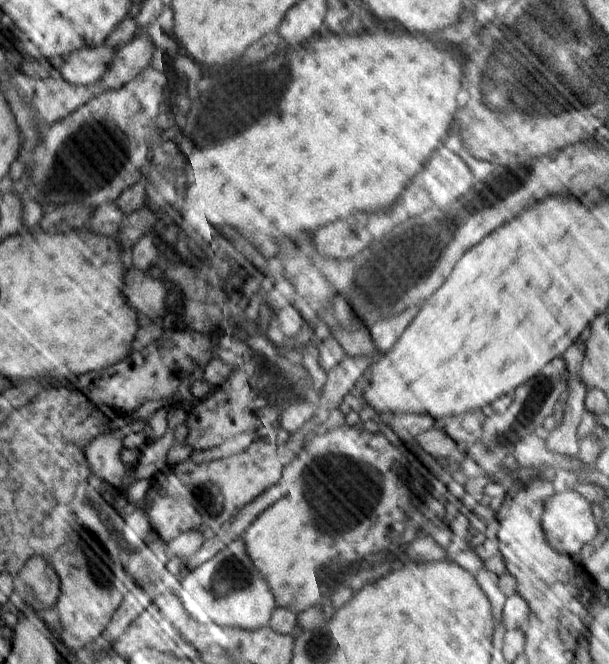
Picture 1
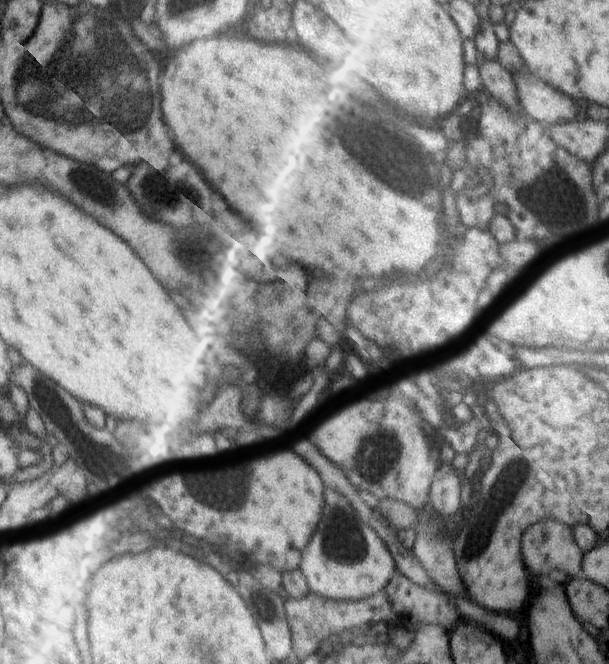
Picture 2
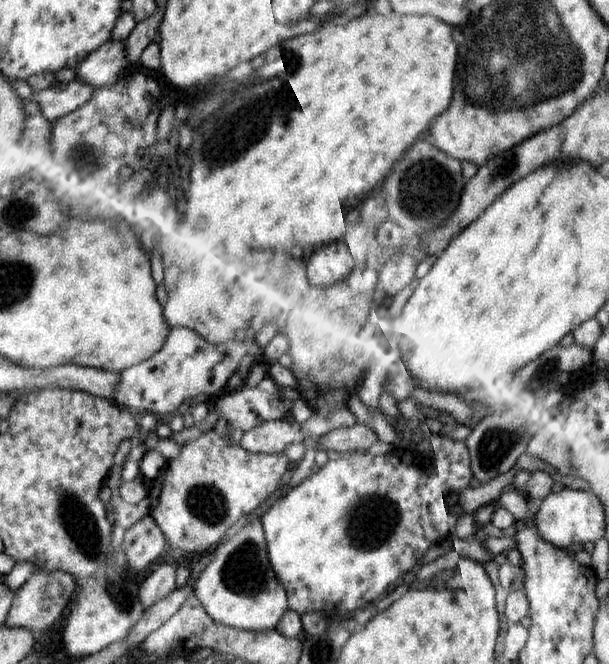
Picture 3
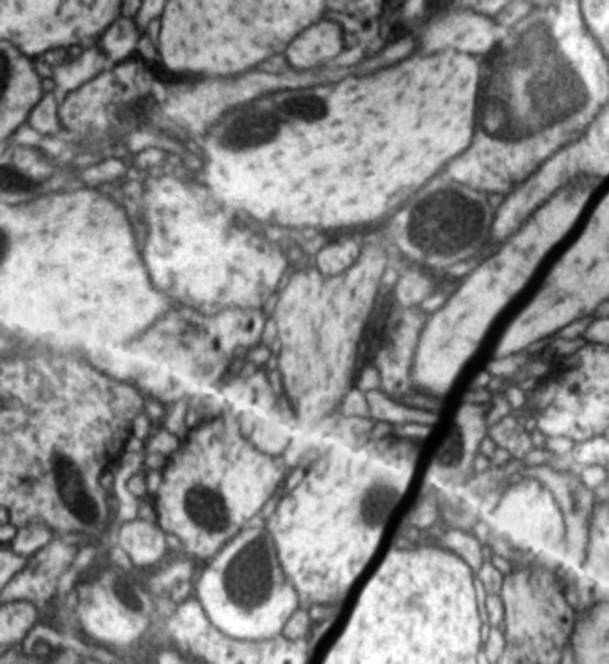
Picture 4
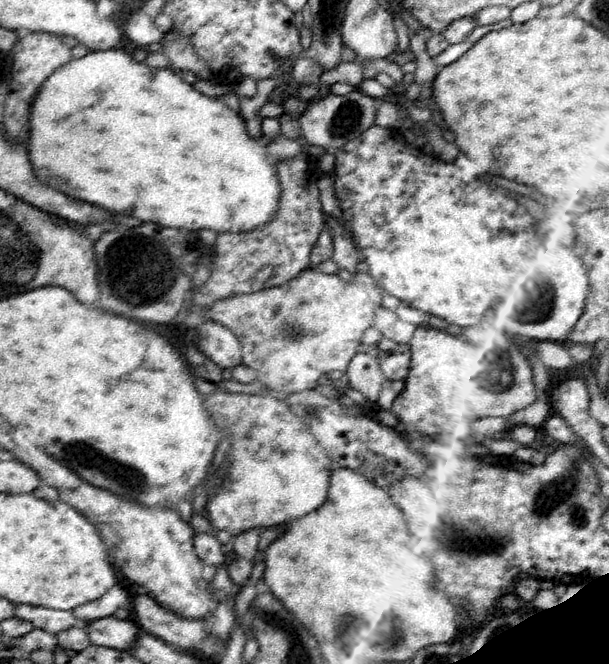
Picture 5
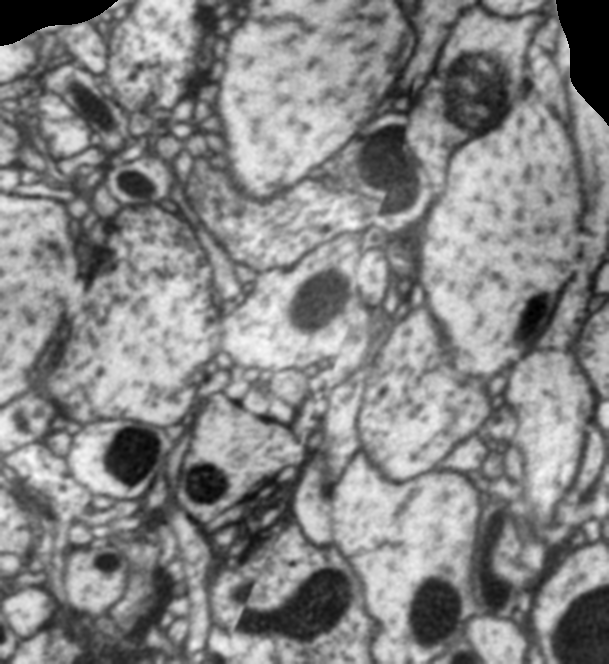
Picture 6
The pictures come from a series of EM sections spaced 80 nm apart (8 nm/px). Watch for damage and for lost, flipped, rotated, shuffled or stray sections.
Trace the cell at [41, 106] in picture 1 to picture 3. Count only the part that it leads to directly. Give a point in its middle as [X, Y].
[55, 104]

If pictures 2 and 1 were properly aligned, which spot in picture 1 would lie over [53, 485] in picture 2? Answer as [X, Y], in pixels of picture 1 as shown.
[551, 460]

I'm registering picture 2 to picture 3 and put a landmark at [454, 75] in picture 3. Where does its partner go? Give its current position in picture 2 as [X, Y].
[159, 102]

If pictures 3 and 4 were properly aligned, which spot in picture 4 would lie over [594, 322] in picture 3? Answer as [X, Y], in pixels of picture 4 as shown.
[589, 321]

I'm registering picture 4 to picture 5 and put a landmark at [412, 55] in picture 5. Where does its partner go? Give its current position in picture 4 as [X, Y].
[493, 549]

